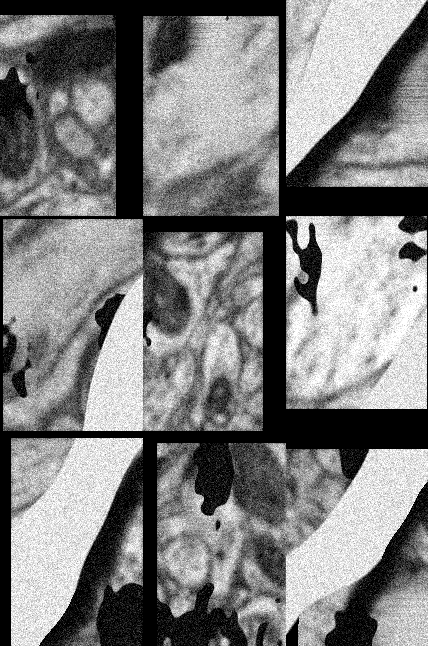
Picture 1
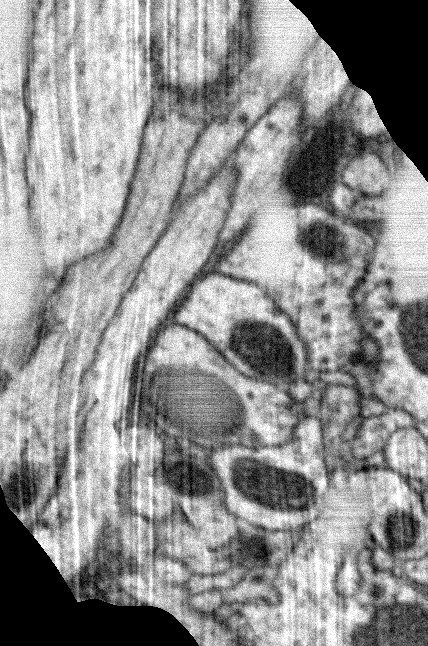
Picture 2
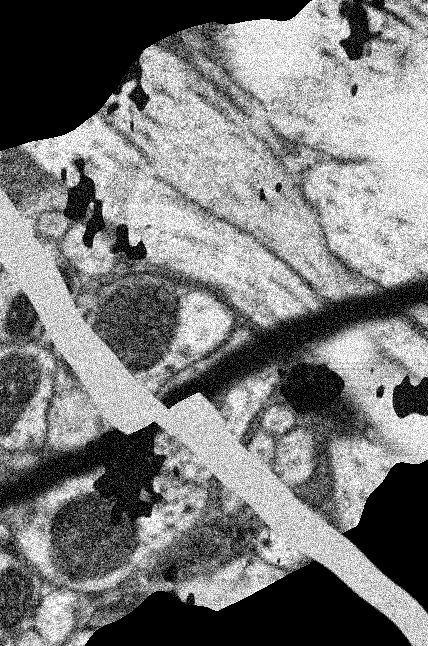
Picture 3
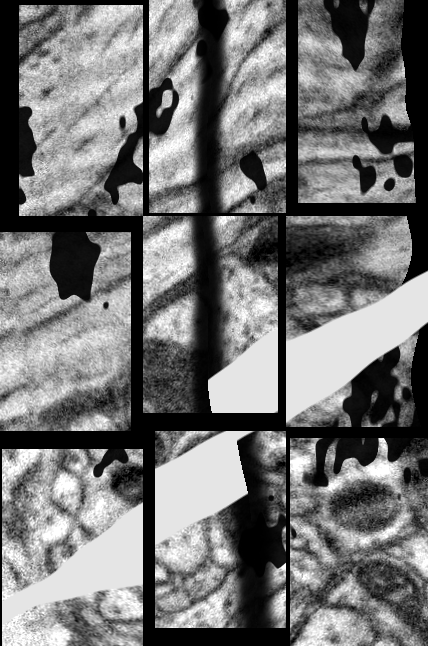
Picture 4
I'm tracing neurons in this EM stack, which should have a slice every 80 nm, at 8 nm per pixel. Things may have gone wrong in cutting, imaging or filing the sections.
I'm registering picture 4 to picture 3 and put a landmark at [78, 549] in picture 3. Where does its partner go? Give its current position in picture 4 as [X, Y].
[371, 518]

